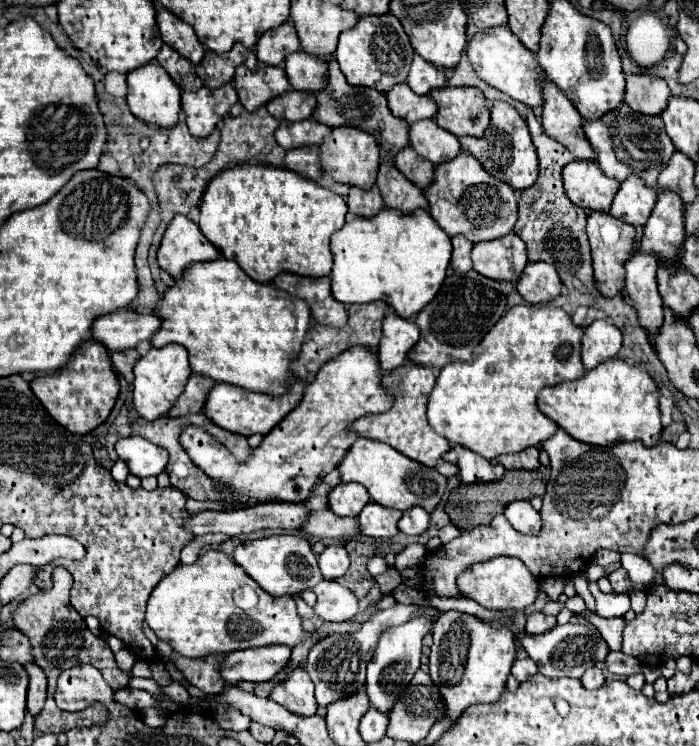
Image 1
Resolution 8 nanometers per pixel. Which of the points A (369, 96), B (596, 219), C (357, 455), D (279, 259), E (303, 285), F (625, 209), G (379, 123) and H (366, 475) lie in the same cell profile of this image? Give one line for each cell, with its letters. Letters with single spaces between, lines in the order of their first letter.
A G
B
C H
D
E
F

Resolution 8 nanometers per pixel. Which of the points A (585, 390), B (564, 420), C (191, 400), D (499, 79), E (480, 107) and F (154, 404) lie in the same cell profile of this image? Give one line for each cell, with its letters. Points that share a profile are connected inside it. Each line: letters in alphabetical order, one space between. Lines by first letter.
A B
C
D
E
F

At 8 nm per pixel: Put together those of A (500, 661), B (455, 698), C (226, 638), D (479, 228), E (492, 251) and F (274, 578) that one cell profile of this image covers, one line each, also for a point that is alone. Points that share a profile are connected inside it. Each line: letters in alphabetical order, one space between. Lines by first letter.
A B
C
D
E
F

